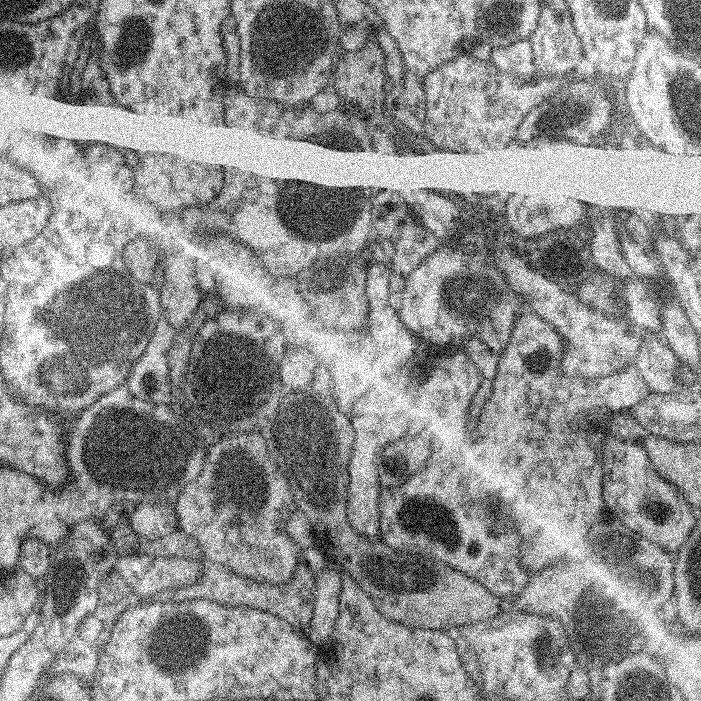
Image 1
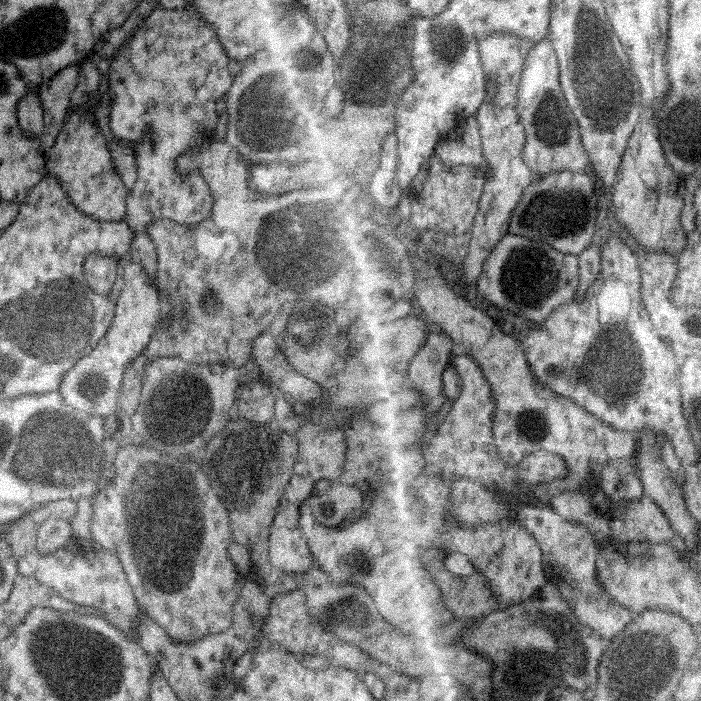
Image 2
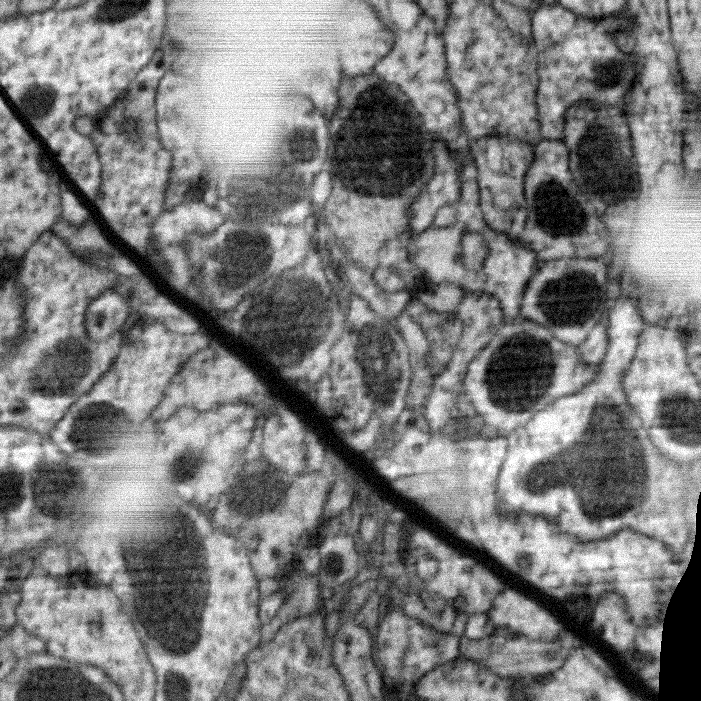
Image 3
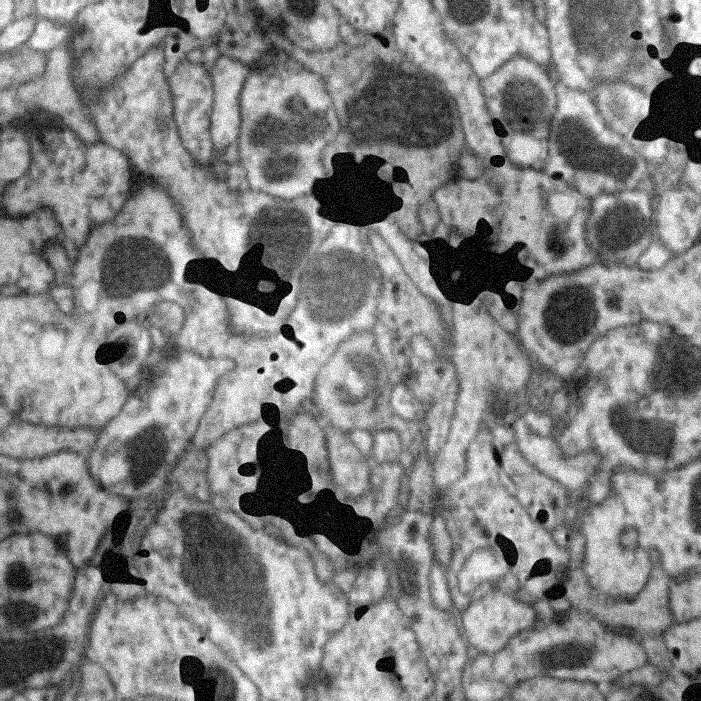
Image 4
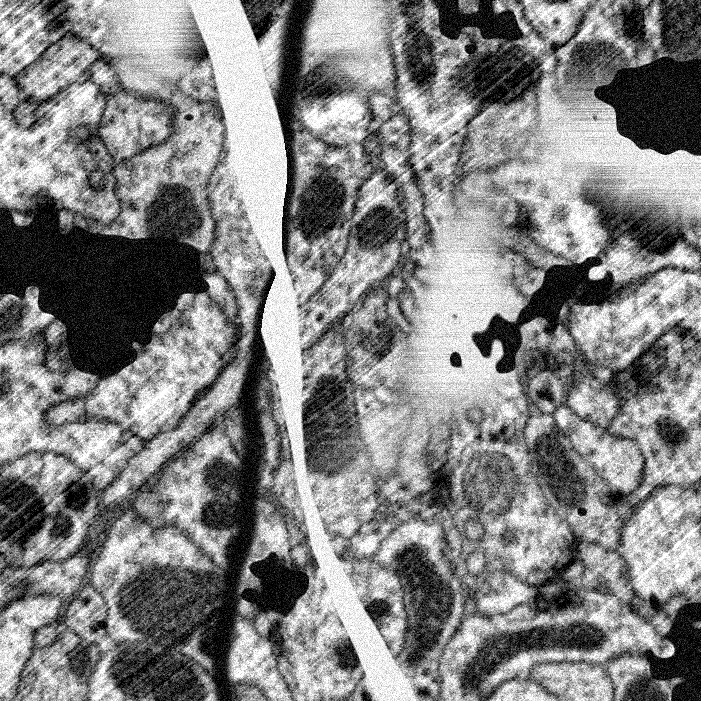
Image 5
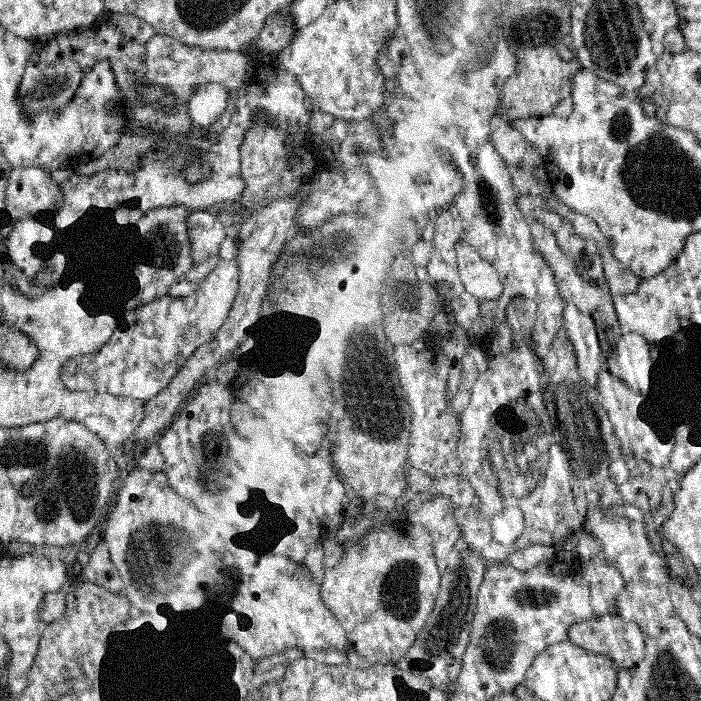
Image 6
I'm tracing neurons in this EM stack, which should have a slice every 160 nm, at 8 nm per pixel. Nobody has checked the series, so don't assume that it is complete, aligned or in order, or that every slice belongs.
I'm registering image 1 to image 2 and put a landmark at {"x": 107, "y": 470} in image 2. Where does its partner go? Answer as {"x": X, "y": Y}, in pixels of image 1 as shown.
{"x": 172, "y": 460}

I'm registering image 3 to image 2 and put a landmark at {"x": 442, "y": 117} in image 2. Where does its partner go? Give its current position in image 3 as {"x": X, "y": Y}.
{"x": 437, "y": 203}

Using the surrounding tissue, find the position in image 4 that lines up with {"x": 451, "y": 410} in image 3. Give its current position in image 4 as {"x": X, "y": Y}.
{"x": 511, "y": 353}

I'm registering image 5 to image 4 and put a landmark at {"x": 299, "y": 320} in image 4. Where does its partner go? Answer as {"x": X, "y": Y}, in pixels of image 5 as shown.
{"x": 334, "y": 268}

